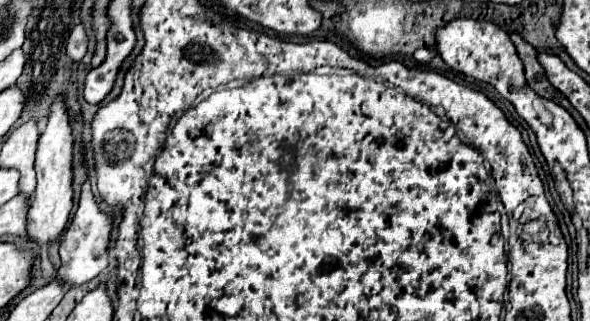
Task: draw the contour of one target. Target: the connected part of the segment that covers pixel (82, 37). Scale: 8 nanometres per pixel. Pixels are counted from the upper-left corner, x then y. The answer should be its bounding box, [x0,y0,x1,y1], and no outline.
[65,25,87,61]

